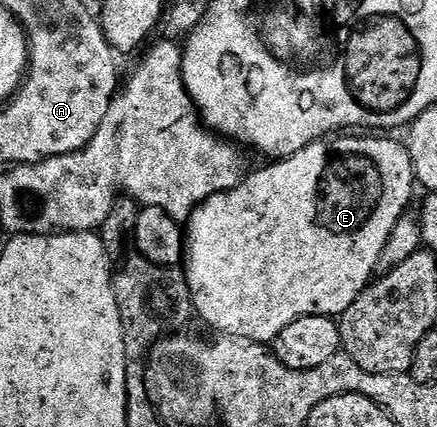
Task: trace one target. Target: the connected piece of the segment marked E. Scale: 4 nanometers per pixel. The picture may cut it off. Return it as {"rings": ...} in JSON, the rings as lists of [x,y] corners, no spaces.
{"rings":[[[340,135],[335,139],[325,139],[322,141],[315,141],[310,147],[306,147],[302,151],[298,151],[293,157],[285,157],[277,160],[275,163],[268,163],[265,169],[260,169],[249,172],[245,176],[244,180],[240,182],[238,187],[234,187],[230,191],[225,193],[219,193],[213,197],[207,197],[205,201],[199,205],[195,211],[193,211],[191,217],[186,222],[186,276],[188,278],[188,286],[192,292],[192,303],[195,312],[198,317],[201,317],[210,328],[216,329],[217,334],[227,335],[230,337],[244,337],[250,343],[271,343],[275,341],[276,336],[282,331],[282,327],[290,327],[290,323],[294,323],[294,319],[302,319],[306,315],[322,315],[323,317],[330,317],[333,319],[339,318],[342,313],[346,311],[348,307],[356,299],[365,288],[367,288],[370,282],[373,280],[376,273],[376,264],[378,259],[382,255],[382,247],[386,247],[386,243],[390,239],[390,231],[394,231],[394,223],[398,223],[398,219],[404,214],[409,212],[410,206],[408,205],[412,201],[412,188],[417,188],[418,182],[416,179],[416,173],[412,170],[412,160],[408,154],[407,148],[403,144],[400,145],[396,141],[391,141],[391,136],[388,135]]]}

